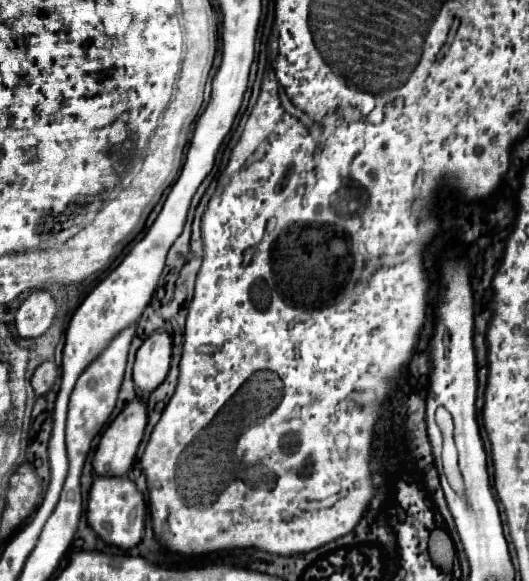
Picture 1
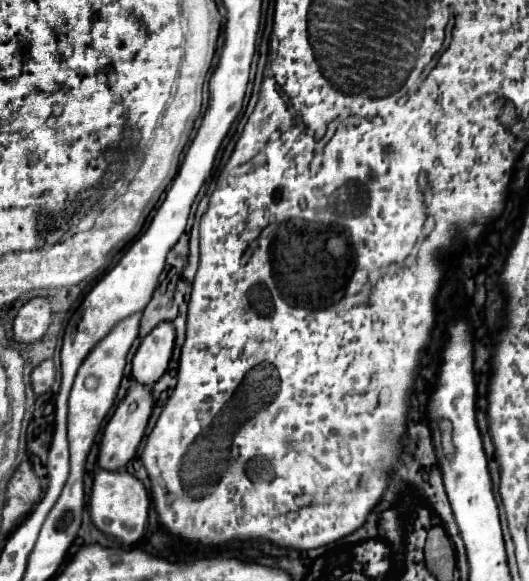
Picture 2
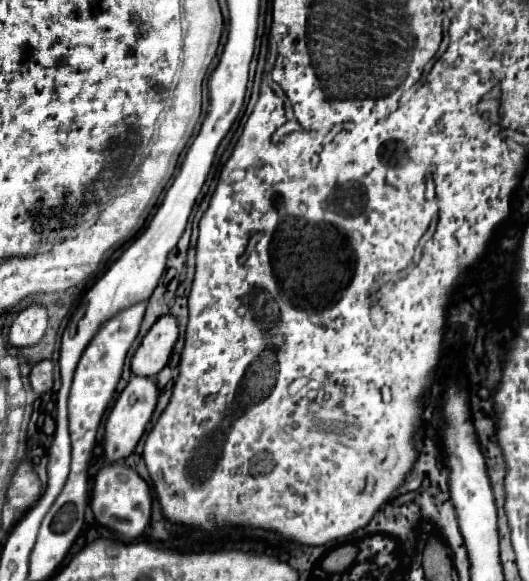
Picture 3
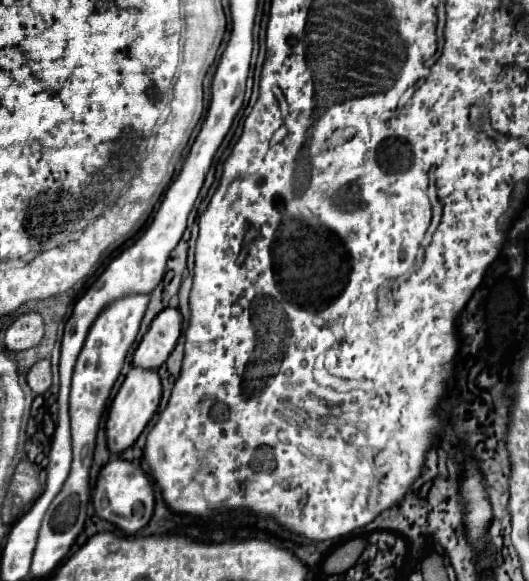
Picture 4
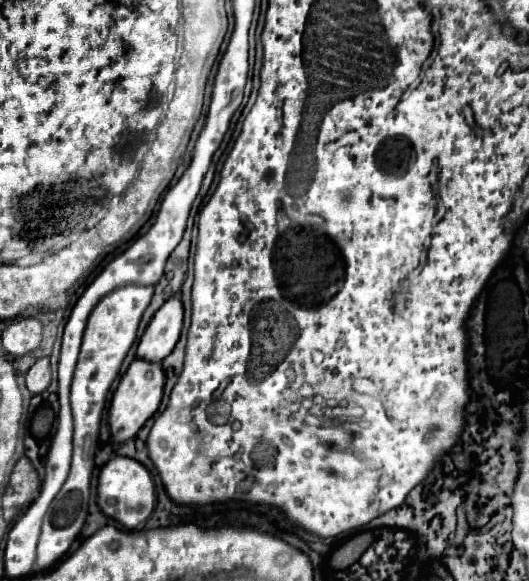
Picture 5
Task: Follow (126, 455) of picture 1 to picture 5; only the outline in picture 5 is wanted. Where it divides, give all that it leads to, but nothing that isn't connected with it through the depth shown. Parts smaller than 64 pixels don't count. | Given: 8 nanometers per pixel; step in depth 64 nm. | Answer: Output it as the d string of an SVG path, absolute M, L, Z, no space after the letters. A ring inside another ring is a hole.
M134 358L122 376L110 404L110 432L114 442L126 442L144 426L144 422L158 410L164 390L164 368L160 362L148 362L142 358ZM150 372L150 374L148 374Z

